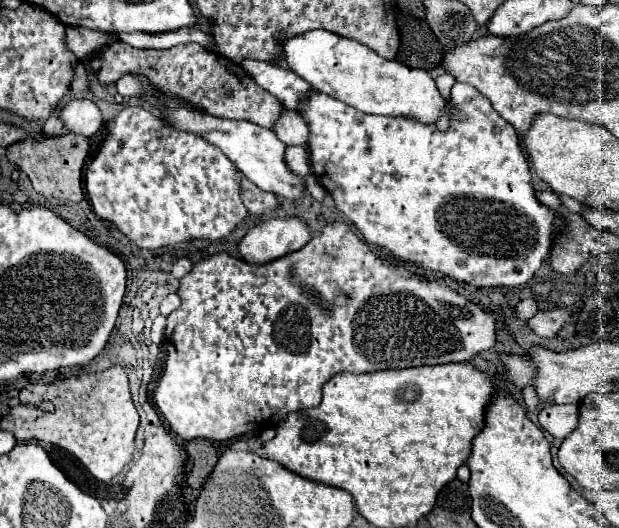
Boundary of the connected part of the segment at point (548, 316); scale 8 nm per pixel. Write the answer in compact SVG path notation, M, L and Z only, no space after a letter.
M552 308L552 310L540 310L540 312L536 312L536 316L532 320L528 320L528 326L530 326L530 330L536 336L554 338L556 332L568 320L570 320L570 312L566 312L562 308Z

